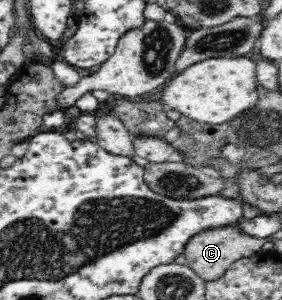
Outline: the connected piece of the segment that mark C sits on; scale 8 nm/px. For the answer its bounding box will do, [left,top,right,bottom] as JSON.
[184,220,266,281]

